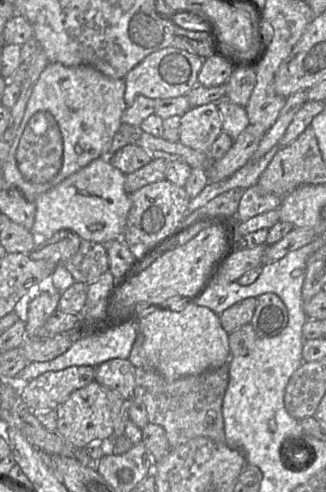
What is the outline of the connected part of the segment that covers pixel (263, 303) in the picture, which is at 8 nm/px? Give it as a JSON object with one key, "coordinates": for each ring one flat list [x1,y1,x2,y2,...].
{"coordinates":[[266,293,258,296,257,307,250,324,258,338,274,338,286,328,288,311,279,296]]}

